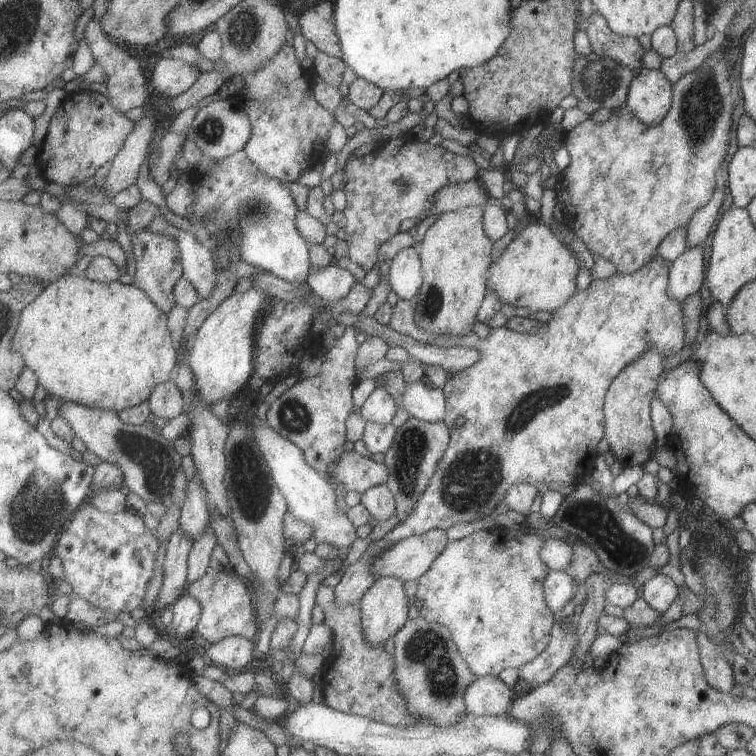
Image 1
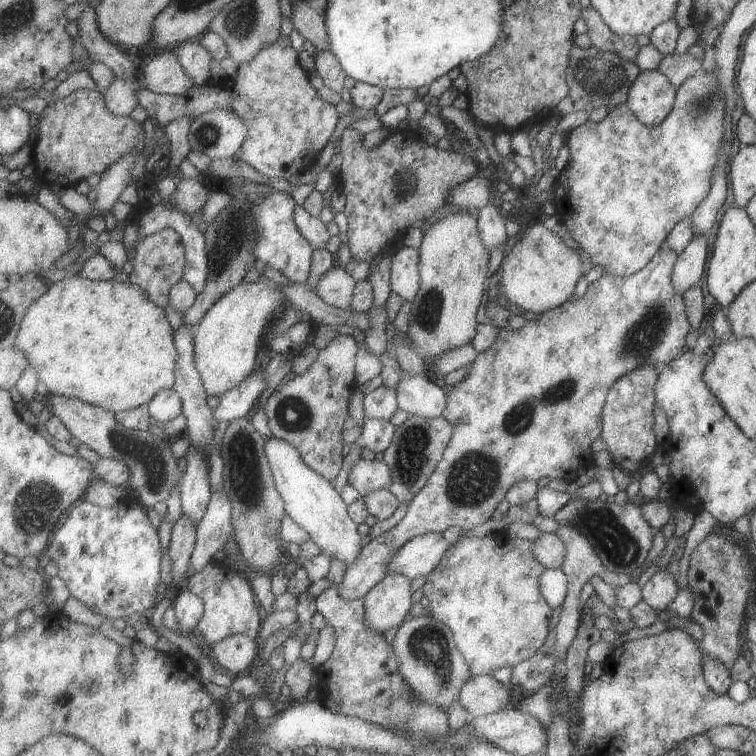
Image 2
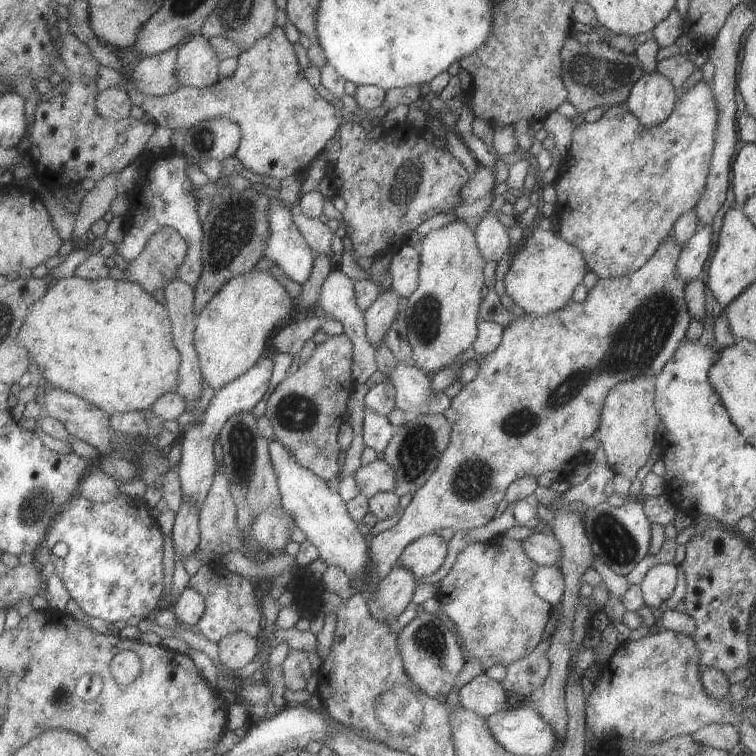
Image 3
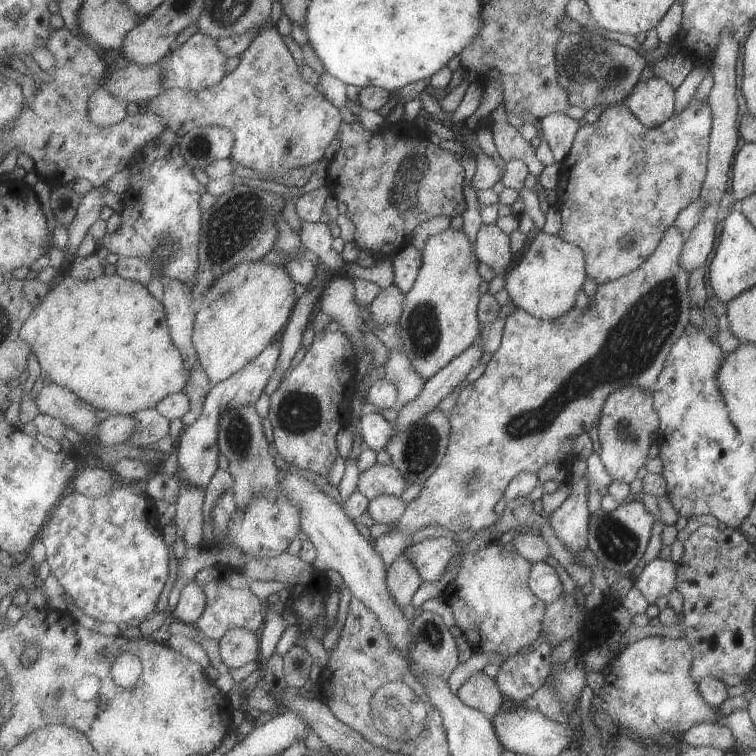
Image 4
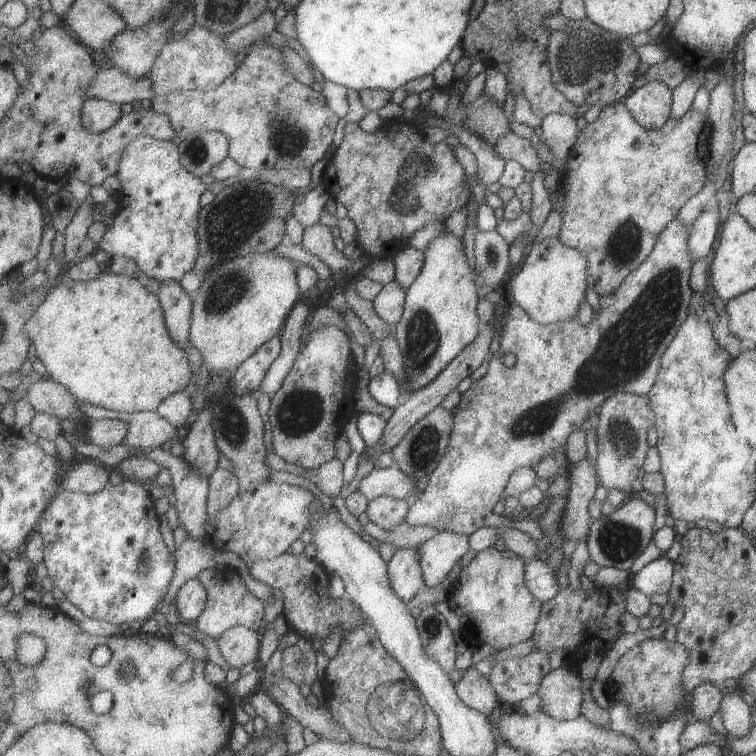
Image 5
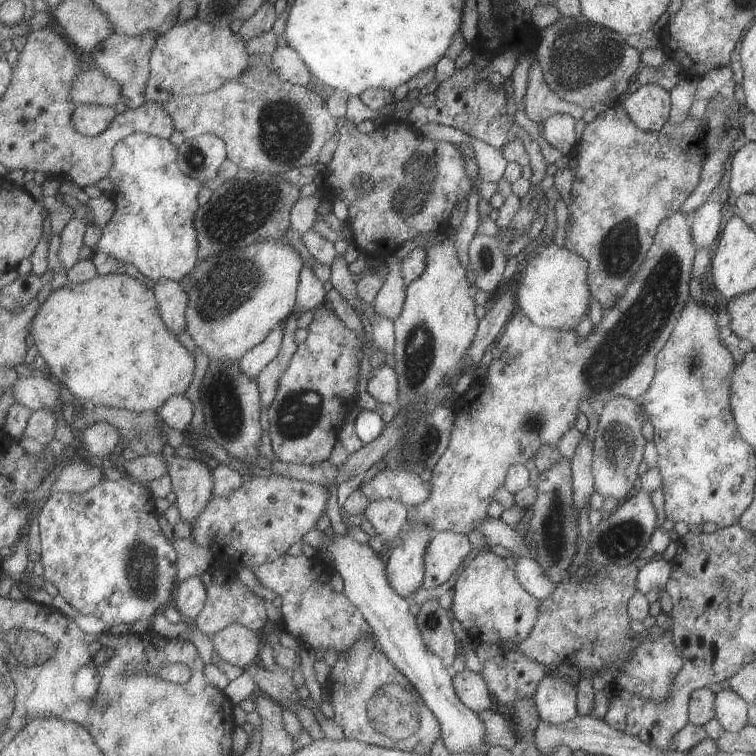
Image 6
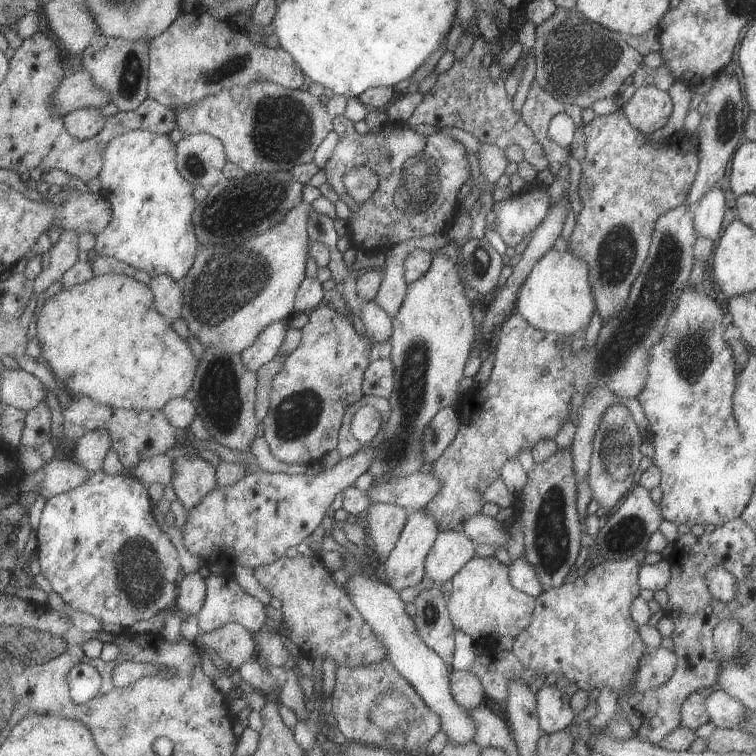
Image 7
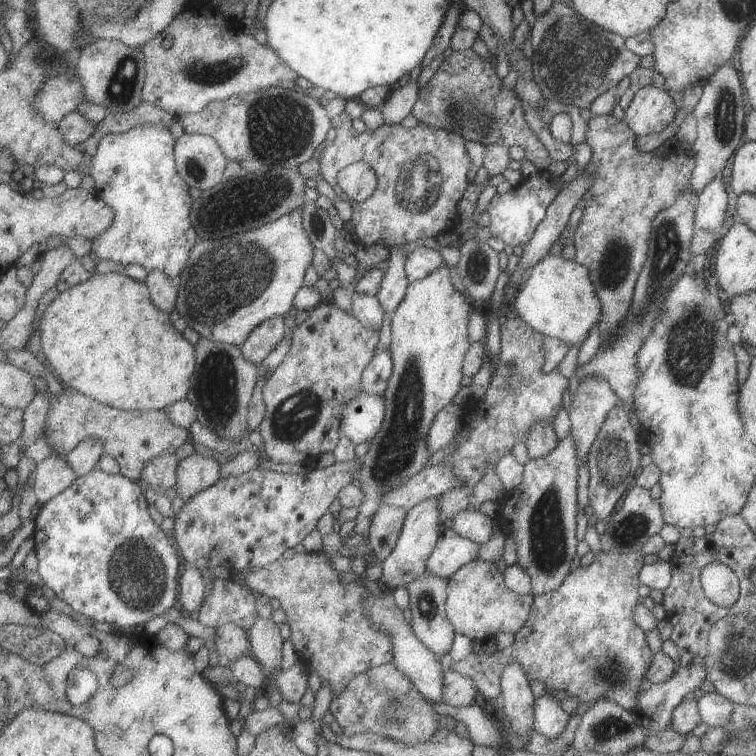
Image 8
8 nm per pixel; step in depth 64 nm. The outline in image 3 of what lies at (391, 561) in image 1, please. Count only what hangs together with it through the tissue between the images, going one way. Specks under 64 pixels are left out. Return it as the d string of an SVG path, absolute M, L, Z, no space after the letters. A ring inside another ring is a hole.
M433 533L411 542L397 561L399 567L407 567L419 579L434 575L448 557L449 542Z

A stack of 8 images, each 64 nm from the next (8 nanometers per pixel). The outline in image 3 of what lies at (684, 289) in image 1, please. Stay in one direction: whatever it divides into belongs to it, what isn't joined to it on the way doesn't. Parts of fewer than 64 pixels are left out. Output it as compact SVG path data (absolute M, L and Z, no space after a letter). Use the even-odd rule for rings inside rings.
M699 226L680 248L674 273L685 285L695 279L701 280L701 270L705 266L709 252L711 252L711 227Z

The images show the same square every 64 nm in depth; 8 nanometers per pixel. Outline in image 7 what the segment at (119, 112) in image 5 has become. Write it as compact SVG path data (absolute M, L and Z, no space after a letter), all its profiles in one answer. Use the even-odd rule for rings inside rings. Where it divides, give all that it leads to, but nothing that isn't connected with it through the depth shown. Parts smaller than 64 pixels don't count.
M83 107L64 116L66 129L77 139L92 139L105 128L107 117L101 107Z

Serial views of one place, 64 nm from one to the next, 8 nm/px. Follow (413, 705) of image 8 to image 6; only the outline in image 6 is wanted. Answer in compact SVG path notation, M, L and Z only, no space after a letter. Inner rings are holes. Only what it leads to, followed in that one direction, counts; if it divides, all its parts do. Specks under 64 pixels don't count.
M363 637L352 646L352 649L348 650L348 653L339 655L336 663L332 666L332 670L326 675L325 683L328 684L329 690L331 690L330 696L332 699L330 707L334 711L334 719L341 726L347 739L417 753L418 755L427 755L431 754L437 738L442 738L440 719L427 706L417 687L395 666L389 655L385 654L376 637ZM393 684L397 684L405 692L413 692L413 698L415 698L415 718L417 716L421 718L421 728L417 730L417 734L401 738L401 740L399 738L395 740L393 736L381 734L373 726L373 722L369 718L369 702L371 702L371 698L375 698L375 694L383 686L393 686Z

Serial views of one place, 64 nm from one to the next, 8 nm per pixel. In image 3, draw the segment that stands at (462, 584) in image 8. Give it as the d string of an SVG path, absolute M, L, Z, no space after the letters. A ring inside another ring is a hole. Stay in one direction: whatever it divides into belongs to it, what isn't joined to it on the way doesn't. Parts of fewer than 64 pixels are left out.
M501 534L496 537L489 537L485 542L473 543L472 545L466 546L457 557L451 572L436 584L436 596L434 598L440 603L439 614L444 615L444 617L449 618L449 620L453 622L460 644L462 648L467 651L467 660L477 660L483 672L492 665L502 664L506 666L513 661L523 658L526 654L533 652L533 649L541 642L541 634L543 634L543 628L546 626L545 623L549 620L551 605L545 602L545 599L542 599L540 595L537 595L536 591L532 589L532 578L535 576L538 566L536 562L533 562L532 559L525 554L521 541L505 538L503 534Z

